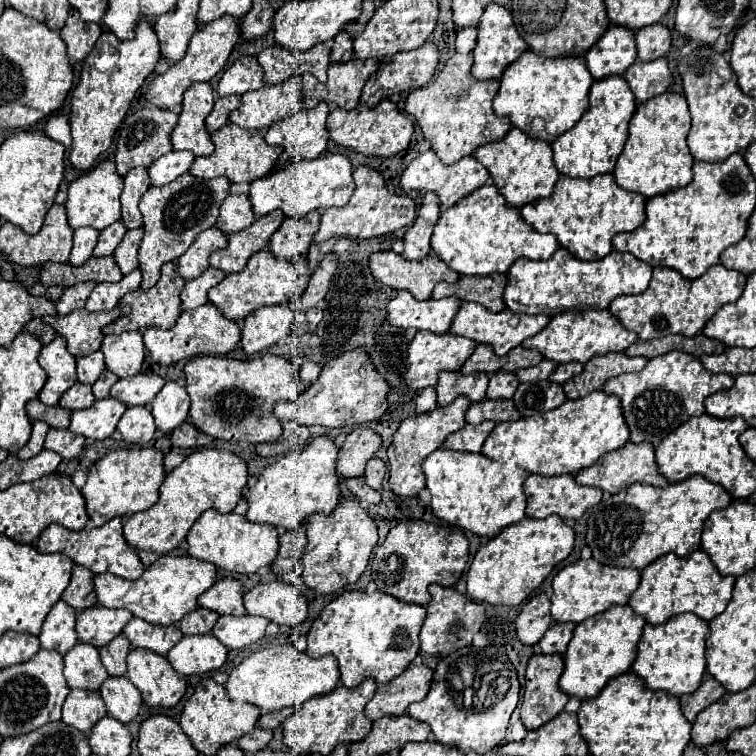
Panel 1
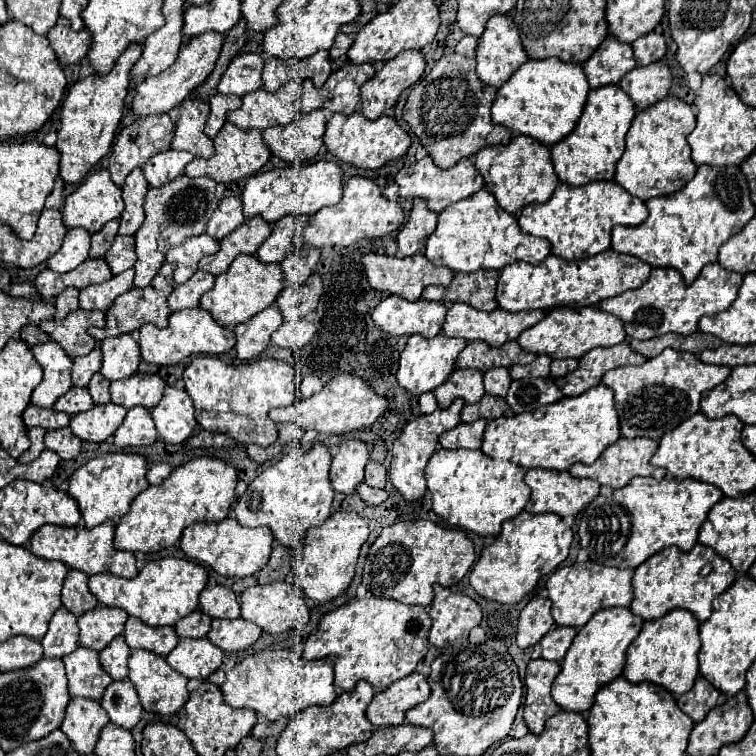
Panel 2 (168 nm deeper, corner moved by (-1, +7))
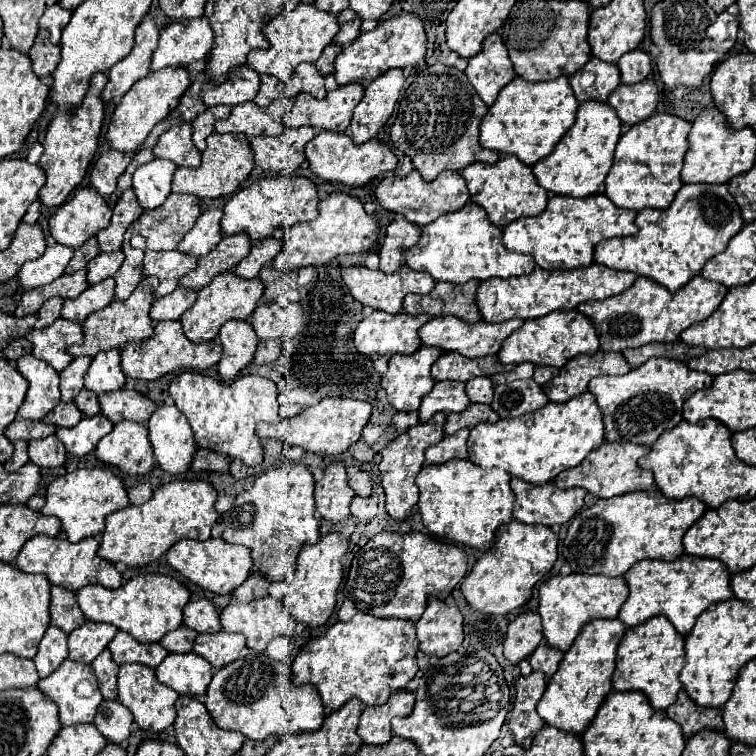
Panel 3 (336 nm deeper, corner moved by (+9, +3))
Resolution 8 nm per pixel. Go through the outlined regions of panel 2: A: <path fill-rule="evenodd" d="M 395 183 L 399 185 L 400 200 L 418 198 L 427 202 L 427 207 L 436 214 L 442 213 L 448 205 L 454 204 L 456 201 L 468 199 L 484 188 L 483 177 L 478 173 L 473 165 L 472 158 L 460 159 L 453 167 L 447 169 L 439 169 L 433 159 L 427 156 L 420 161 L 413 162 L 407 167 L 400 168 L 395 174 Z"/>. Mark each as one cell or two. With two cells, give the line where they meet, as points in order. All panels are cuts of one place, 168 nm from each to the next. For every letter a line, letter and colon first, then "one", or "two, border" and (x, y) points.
A: one

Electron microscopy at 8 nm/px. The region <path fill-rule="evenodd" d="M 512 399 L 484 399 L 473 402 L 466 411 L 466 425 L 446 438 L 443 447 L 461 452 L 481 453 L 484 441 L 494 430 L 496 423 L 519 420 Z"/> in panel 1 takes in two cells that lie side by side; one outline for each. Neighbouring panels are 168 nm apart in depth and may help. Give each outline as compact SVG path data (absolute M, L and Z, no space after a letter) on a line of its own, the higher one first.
M484 399L473 402L466 411L467 424L478 425L485 420L502 423L504 421L519 420L519 414L512 399Z
M485 420L485 422L478 425L466 423L464 428L461 428L458 432L453 432L446 438L443 447L461 452L481 453L484 441L495 426L496 423L490 420Z

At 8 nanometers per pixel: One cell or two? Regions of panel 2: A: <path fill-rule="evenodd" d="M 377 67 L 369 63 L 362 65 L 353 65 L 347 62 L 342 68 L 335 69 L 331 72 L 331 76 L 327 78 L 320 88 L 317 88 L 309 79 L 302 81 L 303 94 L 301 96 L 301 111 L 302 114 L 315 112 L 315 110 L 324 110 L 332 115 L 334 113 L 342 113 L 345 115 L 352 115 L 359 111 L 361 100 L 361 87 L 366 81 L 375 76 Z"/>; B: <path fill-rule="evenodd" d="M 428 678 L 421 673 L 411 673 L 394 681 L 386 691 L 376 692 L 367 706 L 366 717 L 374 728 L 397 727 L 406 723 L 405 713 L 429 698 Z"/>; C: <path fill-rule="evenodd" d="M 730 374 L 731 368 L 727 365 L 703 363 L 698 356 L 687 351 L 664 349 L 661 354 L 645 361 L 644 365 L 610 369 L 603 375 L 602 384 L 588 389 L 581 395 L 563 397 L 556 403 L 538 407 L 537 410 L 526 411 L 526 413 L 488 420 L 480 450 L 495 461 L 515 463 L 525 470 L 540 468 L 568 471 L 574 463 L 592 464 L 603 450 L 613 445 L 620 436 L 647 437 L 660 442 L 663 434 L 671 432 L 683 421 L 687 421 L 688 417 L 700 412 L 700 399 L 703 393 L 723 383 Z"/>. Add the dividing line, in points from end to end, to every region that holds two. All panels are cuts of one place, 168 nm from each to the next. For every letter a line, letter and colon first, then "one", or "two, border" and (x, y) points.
A: one
B: one
C: two, border (601, 384), (606, 385), (613, 393), (614, 408), (621, 435)

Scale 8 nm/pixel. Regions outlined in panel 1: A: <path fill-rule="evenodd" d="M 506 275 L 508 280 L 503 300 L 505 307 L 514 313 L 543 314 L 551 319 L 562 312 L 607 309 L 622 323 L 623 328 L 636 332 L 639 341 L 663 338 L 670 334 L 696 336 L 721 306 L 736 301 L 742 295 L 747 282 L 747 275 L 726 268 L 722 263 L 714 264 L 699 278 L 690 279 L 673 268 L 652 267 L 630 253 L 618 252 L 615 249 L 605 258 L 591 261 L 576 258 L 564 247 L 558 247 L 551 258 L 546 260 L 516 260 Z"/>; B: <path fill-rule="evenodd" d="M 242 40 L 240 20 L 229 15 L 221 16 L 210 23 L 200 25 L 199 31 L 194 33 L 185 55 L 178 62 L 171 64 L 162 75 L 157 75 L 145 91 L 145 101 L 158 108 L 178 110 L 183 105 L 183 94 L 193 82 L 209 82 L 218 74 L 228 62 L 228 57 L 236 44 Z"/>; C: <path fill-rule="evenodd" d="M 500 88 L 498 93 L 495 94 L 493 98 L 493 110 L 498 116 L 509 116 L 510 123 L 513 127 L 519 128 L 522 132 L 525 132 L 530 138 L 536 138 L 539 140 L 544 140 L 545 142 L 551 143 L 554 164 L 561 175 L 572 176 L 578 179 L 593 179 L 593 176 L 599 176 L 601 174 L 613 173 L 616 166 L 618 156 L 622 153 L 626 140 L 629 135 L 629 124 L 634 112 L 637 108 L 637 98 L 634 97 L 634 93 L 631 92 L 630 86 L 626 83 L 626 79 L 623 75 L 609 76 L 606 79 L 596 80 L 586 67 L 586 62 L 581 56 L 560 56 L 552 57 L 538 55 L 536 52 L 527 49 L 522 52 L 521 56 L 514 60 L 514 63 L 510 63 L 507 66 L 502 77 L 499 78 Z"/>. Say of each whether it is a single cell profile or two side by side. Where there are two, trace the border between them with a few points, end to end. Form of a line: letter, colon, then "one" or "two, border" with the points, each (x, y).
A: two, border (653, 267), (651, 278), (645, 290), (634, 294), (621, 293), (607, 309)
B: one
C: two, border (594, 78), (583, 114), (571, 127), (550, 142)

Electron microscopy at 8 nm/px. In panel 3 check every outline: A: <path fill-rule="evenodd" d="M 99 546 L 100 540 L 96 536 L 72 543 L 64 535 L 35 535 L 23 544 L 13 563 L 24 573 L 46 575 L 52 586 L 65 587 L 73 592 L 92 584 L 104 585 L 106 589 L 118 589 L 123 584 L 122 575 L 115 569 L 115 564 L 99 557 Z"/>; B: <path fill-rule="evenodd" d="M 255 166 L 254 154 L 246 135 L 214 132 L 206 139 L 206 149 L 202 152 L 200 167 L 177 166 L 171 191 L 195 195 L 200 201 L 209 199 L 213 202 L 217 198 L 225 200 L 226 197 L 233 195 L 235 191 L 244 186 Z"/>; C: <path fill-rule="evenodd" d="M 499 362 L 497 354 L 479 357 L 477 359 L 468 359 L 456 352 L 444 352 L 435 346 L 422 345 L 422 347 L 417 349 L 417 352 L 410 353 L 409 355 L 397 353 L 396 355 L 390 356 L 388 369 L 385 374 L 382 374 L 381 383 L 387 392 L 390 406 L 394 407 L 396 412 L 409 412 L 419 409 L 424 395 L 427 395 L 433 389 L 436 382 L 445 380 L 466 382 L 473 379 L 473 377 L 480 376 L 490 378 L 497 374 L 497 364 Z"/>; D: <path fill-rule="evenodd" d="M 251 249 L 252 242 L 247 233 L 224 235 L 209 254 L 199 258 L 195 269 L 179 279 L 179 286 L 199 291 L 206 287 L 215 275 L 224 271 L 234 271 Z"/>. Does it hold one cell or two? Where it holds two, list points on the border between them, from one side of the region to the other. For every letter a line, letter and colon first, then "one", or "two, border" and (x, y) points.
A: one
B: one
C: two, border (444, 352), (430, 367), (430, 374), (435, 382)
D: one

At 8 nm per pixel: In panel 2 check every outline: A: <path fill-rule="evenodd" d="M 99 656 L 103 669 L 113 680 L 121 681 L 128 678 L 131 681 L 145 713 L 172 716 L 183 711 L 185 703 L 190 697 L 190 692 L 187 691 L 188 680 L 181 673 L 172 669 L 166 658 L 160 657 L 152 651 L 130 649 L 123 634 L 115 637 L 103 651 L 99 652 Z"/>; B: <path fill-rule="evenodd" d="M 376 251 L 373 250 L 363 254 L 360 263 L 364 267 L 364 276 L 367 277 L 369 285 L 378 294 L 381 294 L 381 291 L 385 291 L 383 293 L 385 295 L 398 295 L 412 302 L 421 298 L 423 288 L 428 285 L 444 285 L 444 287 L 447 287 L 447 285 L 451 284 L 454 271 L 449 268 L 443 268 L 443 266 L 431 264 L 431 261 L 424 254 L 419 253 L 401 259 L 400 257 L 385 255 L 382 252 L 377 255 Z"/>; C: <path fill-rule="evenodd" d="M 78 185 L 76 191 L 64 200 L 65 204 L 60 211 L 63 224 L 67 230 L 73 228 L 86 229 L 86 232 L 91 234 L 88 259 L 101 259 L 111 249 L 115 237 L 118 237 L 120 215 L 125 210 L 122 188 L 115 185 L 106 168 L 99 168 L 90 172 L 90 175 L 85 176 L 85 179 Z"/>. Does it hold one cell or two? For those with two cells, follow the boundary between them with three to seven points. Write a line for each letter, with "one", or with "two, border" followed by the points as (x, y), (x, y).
A: two, border (132, 650), (127, 659), (128, 677)
B: one
C: two, border (119, 218), (108, 220), (91, 235)

